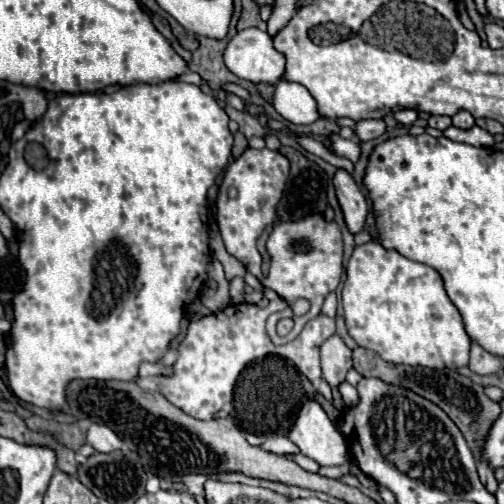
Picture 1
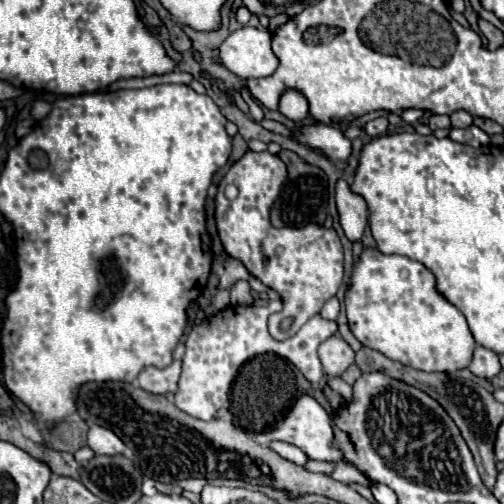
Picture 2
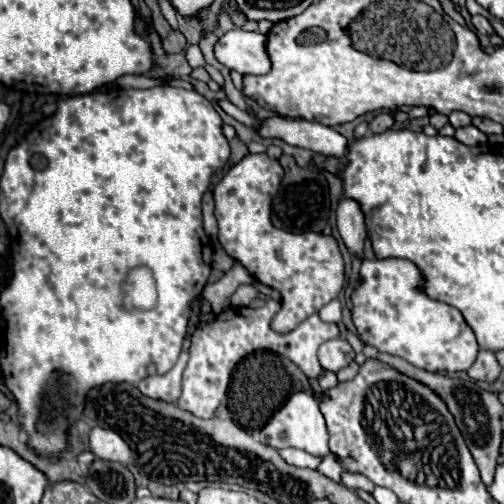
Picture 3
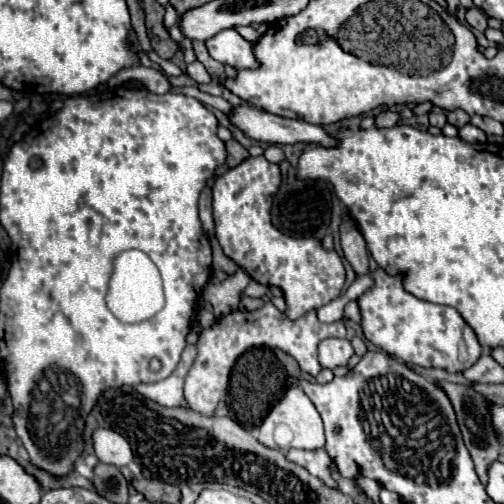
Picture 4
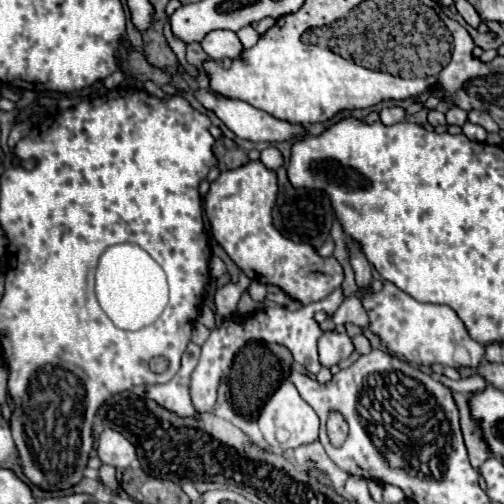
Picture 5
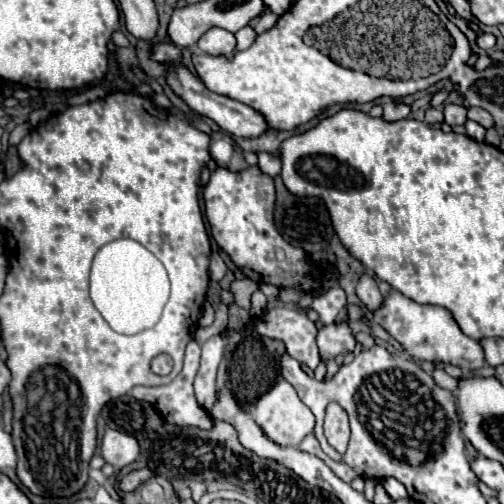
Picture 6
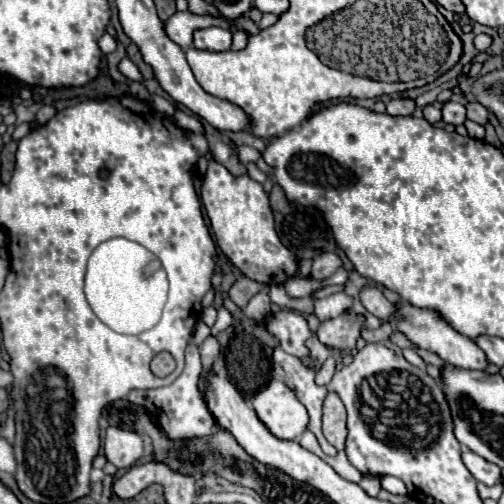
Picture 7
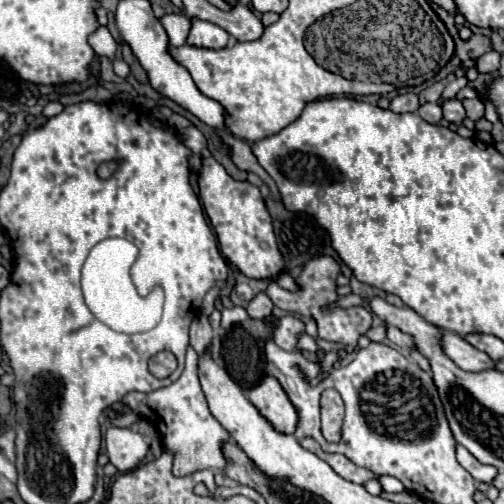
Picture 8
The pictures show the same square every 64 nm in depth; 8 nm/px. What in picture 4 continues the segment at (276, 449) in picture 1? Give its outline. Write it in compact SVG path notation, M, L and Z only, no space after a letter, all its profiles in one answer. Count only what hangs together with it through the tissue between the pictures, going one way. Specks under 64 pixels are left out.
M290 450L286 458L302 468L306 468L310 474L318 476L324 484L330 488L338 488L338 482L332 478L332 460L326 454L326 450Z

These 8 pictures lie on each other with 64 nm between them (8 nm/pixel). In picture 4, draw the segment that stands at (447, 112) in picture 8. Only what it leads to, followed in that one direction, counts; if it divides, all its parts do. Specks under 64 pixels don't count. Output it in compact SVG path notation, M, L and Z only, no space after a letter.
M450 110L450 112L446 112L446 116L448 116L448 122L454 124L456 128L462 128L464 124L470 122L470 116L464 110Z

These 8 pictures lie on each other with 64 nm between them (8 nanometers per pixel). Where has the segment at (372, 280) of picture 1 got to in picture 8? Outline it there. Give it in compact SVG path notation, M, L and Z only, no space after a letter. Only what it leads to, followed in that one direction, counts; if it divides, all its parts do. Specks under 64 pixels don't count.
M454 332L452 334L444 334L442 348L448 354L448 358L454 364L458 364L462 370L482 372L482 370L494 368L494 360L486 352L480 352L478 348L470 346L462 336L458 336Z

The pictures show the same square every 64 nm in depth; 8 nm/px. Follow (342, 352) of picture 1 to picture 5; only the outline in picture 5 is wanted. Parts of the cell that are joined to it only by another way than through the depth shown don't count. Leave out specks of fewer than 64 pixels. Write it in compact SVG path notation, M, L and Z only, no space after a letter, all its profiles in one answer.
M326 330L320 340L318 340L318 354L320 354L320 364L330 368L332 364L338 364L340 358L350 356L354 350L354 344L346 332L334 332Z

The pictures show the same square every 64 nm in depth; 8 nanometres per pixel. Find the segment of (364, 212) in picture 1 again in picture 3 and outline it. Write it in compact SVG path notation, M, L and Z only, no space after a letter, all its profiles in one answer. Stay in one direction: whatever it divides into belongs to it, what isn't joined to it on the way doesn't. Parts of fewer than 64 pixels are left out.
M342 198L338 206L338 232L348 248L348 252L360 260L364 260L364 240L366 240L366 226L360 206L354 200Z

